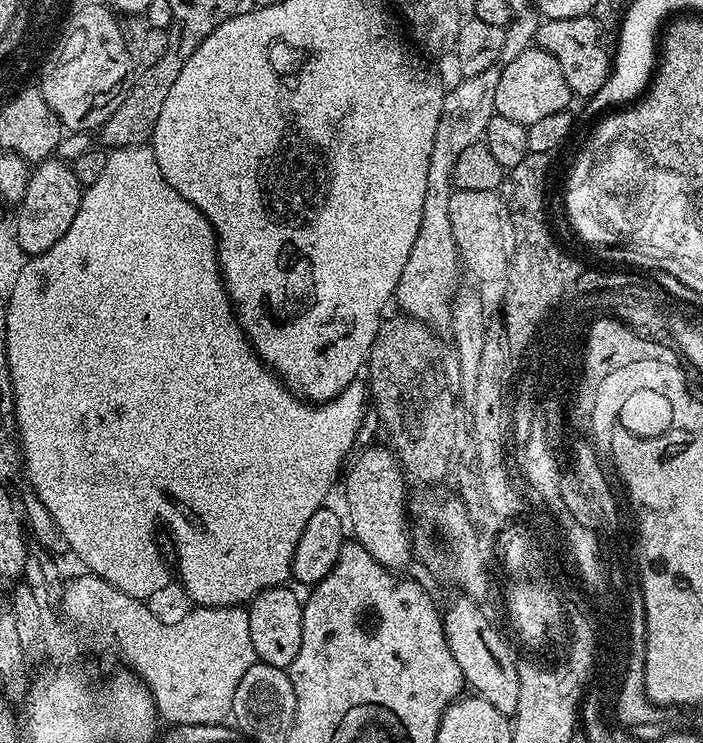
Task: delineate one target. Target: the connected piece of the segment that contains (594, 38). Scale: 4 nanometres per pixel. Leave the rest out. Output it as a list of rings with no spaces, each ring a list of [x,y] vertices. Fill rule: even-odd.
[[[591,14],[574,18],[545,19],[537,26],[535,47],[546,50],[562,66],[562,74],[566,78],[566,86],[570,86],[573,97],[589,98],[598,94],[598,90],[606,85],[610,69],[610,48],[604,45],[598,22]]]

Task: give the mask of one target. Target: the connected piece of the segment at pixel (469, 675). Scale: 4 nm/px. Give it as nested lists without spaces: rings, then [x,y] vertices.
[[[466,598],[456,600],[442,612],[444,633],[448,639],[454,658],[464,675],[465,685],[475,695],[488,700],[490,706],[498,709],[503,716],[511,717],[518,706],[518,676],[521,667],[517,653],[512,653],[510,645],[504,641],[504,636],[488,621],[488,616]]]

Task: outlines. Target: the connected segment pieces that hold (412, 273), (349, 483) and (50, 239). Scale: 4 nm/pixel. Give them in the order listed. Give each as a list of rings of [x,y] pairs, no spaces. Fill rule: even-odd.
[[[496,68],[463,77],[454,88],[447,89],[443,98],[442,114],[431,146],[422,222],[418,226],[418,238],[414,238],[410,258],[406,258],[406,266],[402,266],[402,278],[398,278],[394,297],[394,304],[400,307],[397,309],[403,315],[413,316],[433,330],[443,329],[450,324],[452,302],[462,284],[462,261],[456,249],[449,216],[449,198],[454,191],[453,168],[463,150],[483,137],[490,118],[495,115],[494,93],[499,77],[500,71]]]
[[[391,447],[368,448],[360,457],[351,461],[344,482],[344,504],[350,511],[350,532],[355,543],[361,544],[382,567],[389,570],[401,570],[410,560],[412,537],[410,535],[410,517],[408,501],[410,488],[404,485],[406,473],[396,459]]]
[[[49,158],[39,161],[32,168],[32,177],[26,186],[26,194],[15,209],[16,239],[28,258],[40,256],[66,230],[70,230],[70,222],[74,222],[74,214],[78,214],[78,206],[82,195],[82,185],[74,178],[74,170],[65,161]]]

